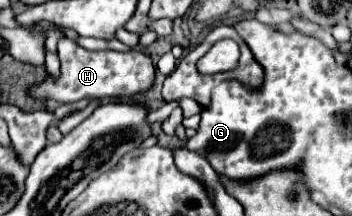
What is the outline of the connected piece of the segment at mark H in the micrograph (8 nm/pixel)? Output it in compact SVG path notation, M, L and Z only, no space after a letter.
M72 39L58 43L60 75L58 79L46 75L46 79L28 89L34 99L54 99L58 103L74 103L80 99L134 99L138 93L146 93L154 81L152 59L142 49L130 51L91 51L82 49Z

